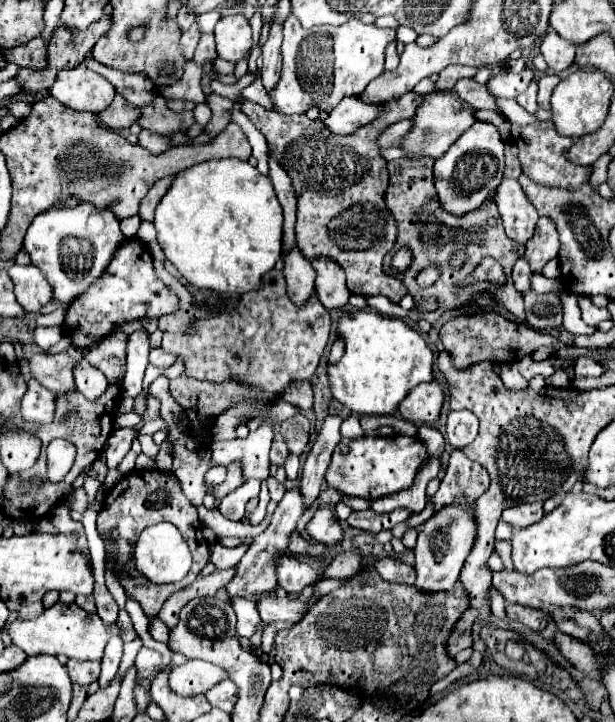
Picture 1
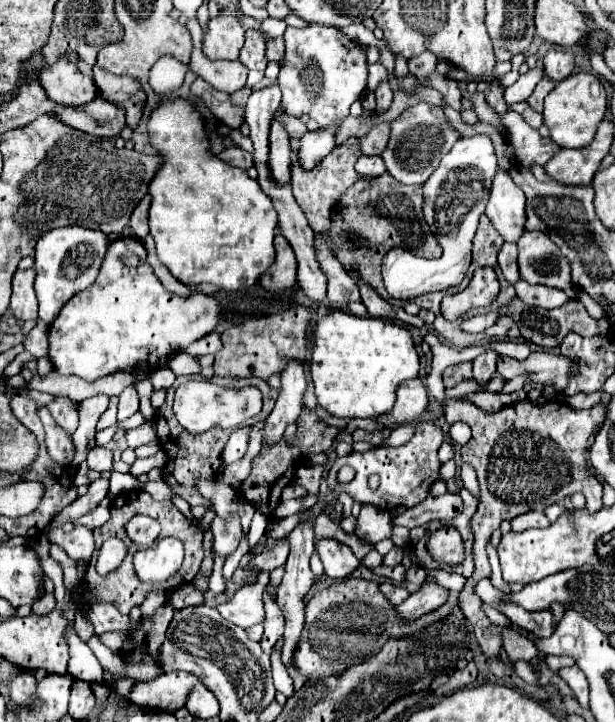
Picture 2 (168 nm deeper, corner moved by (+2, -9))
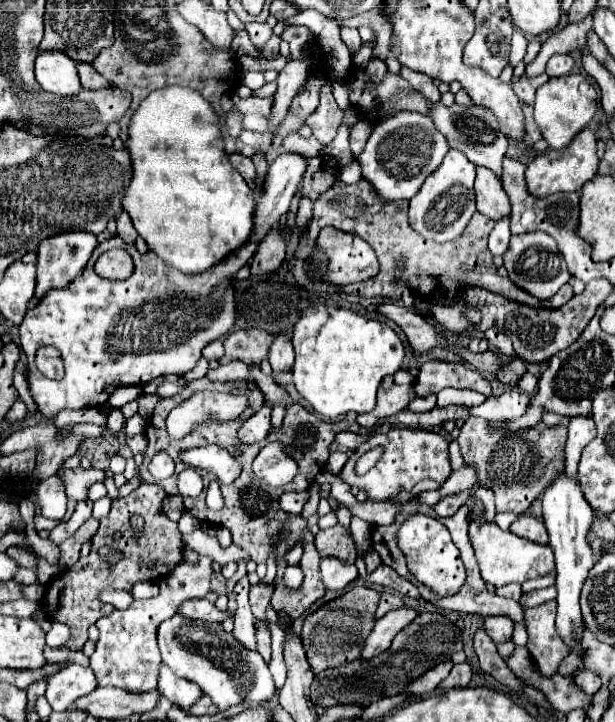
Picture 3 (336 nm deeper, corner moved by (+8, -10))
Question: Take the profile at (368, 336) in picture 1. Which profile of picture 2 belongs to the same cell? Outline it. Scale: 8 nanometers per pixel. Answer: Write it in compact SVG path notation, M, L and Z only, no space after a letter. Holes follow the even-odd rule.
M332 311L314 327L312 381L316 397L324 409L336 417L368 419L392 409L396 389L406 379L416 379L420 357L406 327L374 317L354 317Z

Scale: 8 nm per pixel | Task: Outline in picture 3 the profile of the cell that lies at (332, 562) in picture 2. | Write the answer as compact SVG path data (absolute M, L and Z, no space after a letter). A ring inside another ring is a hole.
M322 558L320 576L322 576L326 588L344 590L358 578L358 570L354 564L340 562L338 558Z

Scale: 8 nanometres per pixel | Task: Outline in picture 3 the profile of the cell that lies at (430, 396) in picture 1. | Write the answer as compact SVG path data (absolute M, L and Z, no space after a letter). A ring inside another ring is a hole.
M398 370L396 374L386 376L378 388L376 408L370 414L360 414L362 420L366 422L366 416L382 420L382 418L388 418L388 416L404 410L416 398L416 394L412 390L412 382L414 382L414 378L406 370Z

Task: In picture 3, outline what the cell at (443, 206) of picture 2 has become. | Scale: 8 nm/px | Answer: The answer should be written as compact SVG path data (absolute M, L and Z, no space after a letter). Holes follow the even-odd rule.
M450 150L440 170L436 170L436 174L432 174L428 182L424 182L420 194L416 194L416 198L412 198L410 202L408 220L412 230L434 242L450 242L458 238L464 226L468 224L468 218L472 218L472 214L476 212L474 174L476 174L476 166L472 166L472 162L468 162L468 158L464 158L464 154L460 154L458 150Z

